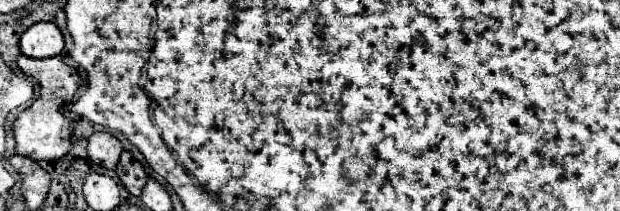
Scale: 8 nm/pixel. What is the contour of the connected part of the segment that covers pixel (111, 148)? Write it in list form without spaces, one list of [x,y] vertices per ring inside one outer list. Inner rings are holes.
[[[94,132],[88,138],[88,156],[92,162],[102,164],[104,168],[114,168],[122,152],[122,144],[114,134]]]

